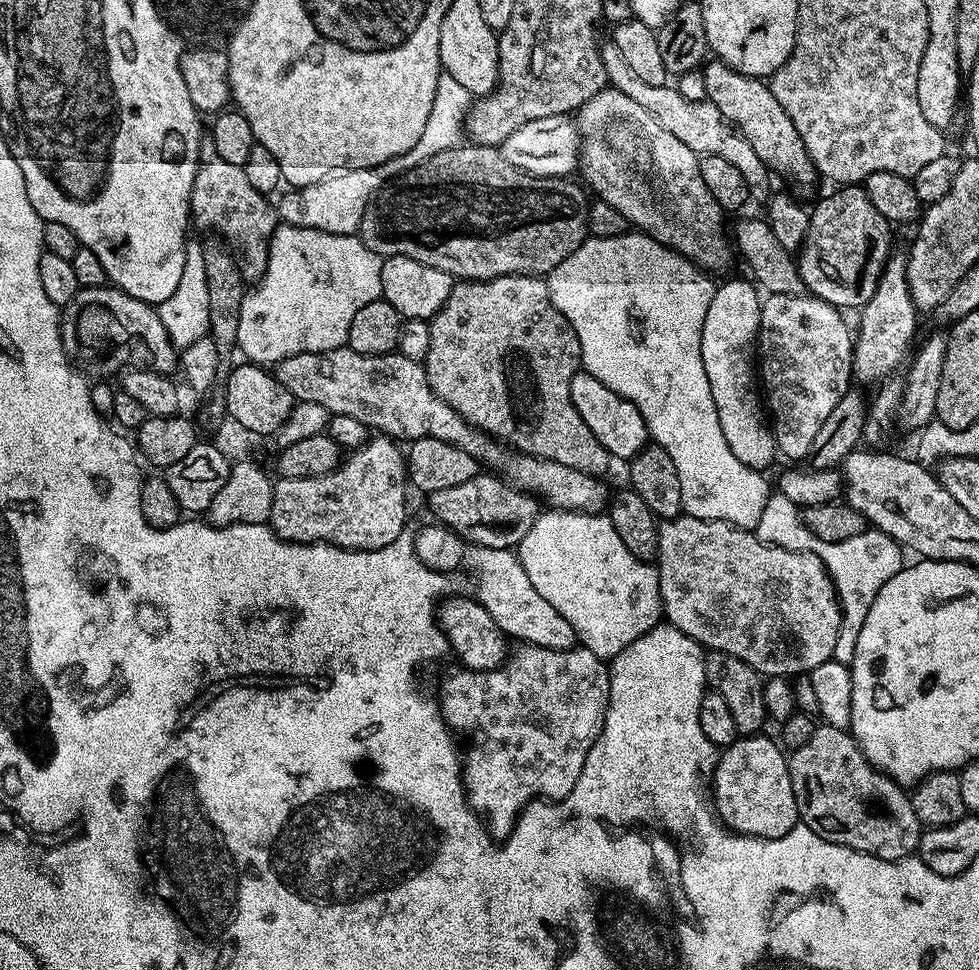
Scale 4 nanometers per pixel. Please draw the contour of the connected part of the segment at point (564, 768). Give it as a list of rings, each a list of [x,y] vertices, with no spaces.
[[[520,644],[519,647],[509,655],[508,659],[495,668],[492,672],[473,672],[470,668],[461,667],[460,672],[452,672],[440,684],[440,696],[438,703],[440,706],[440,715],[448,723],[449,729],[453,733],[462,735],[468,739],[468,756],[463,757],[462,771],[464,774],[464,791],[467,795],[469,804],[475,812],[480,813],[481,817],[486,818],[488,831],[493,837],[503,838],[512,833],[512,828],[516,825],[524,807],[531,804],[532,801],[541,798],[549,800],[561,800],[574,790],[574,782],[578,782],[578,774],[582,774],[582,766],[588,764],[588,755],[590,750],[596,746],[596,739],[604,732],[604,715],[610,702],[610,668],[603,660],[599,660],[590,650],[582,646],[567,648],[566,650],[552,650],[533,644]]]

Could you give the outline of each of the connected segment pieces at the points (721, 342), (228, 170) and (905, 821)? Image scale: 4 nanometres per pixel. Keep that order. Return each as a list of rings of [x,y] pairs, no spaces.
[[[751,279],[728,280],[717,287],[714,298],[710,298],[710,310],[706,310],[706,318],[702,322],[702,366],[706,366],[706,378],[710,378],[710,394],[714,394],[714,406],[718,410],[718,422],[722,422],[722,434],[726,434],[726,446],[734,450],[734,458],[738,458],[738,462],[747,468],[768,470],[778,453],[776,439],[758,391],[758,372],[754,367],[754,357],[758,352],[761,303],[761,293]]]
[[[204,138],[200,141],[200,164],[194,174],[192,197],[188,203],[193,225],[205,228],[223,240],[235,256],[236,264],[245,281],[256,282],[268,269],[268,244],[278,227],[278,212],[265,193],[250,186],[243,167],[231,164],[220,157],[217,141]]]
[[[821,723],[805,744],[791,749],[788,769],[800,811],[799,823],[814,830],[814,834],[883,860],[902,860],[919,849],[922,825],[912,805],[911,795],[864,757],[864,751],[856,745],[851,731]]]

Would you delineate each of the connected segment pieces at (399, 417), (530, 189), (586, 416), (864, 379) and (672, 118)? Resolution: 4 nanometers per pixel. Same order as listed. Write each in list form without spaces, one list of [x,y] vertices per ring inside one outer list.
[[[347,346],[329,352],[303,352],[280,361],[275,365],[274,375],[278,382],[282,382],[282,386],[286,386],[286,390],[290,390],[293,401],[314,402],[317,406],[326,406],[326,410],[332,416],[350,414],[350,418],[358,418],[358,422],[367,424],[369,429],[391,436],[397,442],[411,442],[427,436],[442,438],[442,442],[450,442],[458,446],[458,450],[466,450],[466,454],[473,456],[483,467],[484,464],[488,467],[485,469],[499,474],[515,488],[535,494],[547,507],[548,504],[552,507],[549,509],[563,510],[568,514],[599,513],[609,499],[610,492],[604,489],[603,479],[582,474],[582,470],[570,470],[570,466],[562,466],[562,462],[550,462],[537,456],[527,456],[525,452],[518,452],[489,436],[481,428],[467,424],[450,406],[446,406],[446,402],[442,402],[442,398],[438,398],[438,394],[434,394],[424,373],[423,363],[406,358],[399,350],[381,356],[358,354]]]
[[[468,142],[463,146],[442,150],[430,158],[426,158],[418,166],[414,166],[409,172],[402,173],[395,180],[389,180],[366,206],[366,210],[362,214],[358,235],[360,241],[371,252],[377,252],[381,258],[389,256],[410,258],[414,262],[422,262],[422,266],[434,266],[434,270],[442,270],[460,282],[466,280],[493,280],[499,276],[539,276],[544,278],[558,267],[562,261],[570,258],[570,254],[579,252],[582,245],[584,245],[584,241],[589,239],[590,236],[590,200],[584,197],[585,189],[583,187],[580,189],[578,185],[571,184],[572,182],[571,179],[559,176],[532,176],[528,172],[523,172],[520,168],[510,166],[510,162],[506,162],[506,158],[497,149],[482,148],[479,144]]]
[[[579,371],[570,378],[570,402],[574,402],[574,410],[582,414],[582,422],[590,426],[590,434],[606,446],[606,450],[617,461],[630,462],[642,449],[647,448],[650,443],[648,427],[634,402],[614,394],[610,386],[598,382],[594,374],[586,371]]]
[[[889,259],[876,283],[874,298],[870,298],[870,302],[866,302],[858,312],[860,329],[855,329],[852,350],[852,375],[857,385],[880,384],[909,363],[914,352],[912,339],[916,336],[916,315],[918,309],[908,289],[905,261]]]
[[[601,43],[600,53],[602,54],[602,62],[606,66],[608,83],[611,87],[630,98],[634,98],[634,102],[638,106],[643,106],[649,110],[650,114],[653,114],[654,118],[657,118],[658,122],[670,131],[670,134],[689,146],[690,150],[697,156],[702,158],[716,156],[733,164],[739,170],[747,191],[750,194],[752,192],[754,197],[765,199],[769,195],[768,175],[770,172],[767,165],[758,158],[752,144],[740,135],[736,126],[729,123],[713,103],[707,100],[688,100],[682,96],[677,87],[670,84],[658,87],[642,82],[634,74],[634,70],[630,70],[630,66],[626,66],[626,62],[622,58],[622,50],[618,50],[618,46],[614,43]]]

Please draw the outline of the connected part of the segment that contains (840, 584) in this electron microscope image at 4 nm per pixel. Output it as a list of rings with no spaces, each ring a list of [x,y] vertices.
[[[779,490],[773,491],[766,506],[762,506],[762,518],[758,518],[754,531],[764,544],[795,552],[809,552],[824,563],[824,569],[836,588],[836,599],[840,601],[840,629],[838,642],[834,642],[832,659],[851,665],[858,646],[858,634],[862,634],[862,625],[866,622],[866,614],[870,614],[870,606],[874,606],[874,598],[878,598],[878,590],[882,590],[882,586],[886,586],[886,582],[890,582],[890,578],[906,566],[905,549],[874,527],[858,534],[858,538],[846,538],[846,542],[822,542],[818,534],[813,534],[806,526],[802,509]]]

